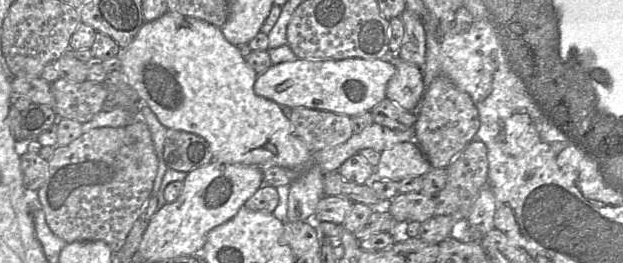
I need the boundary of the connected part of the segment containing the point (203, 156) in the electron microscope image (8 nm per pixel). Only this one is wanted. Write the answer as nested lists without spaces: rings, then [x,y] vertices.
[[[166,129],[163,156],[168,168],[185,173],[213,160],[210,147],[204,138],[174,129]]]

